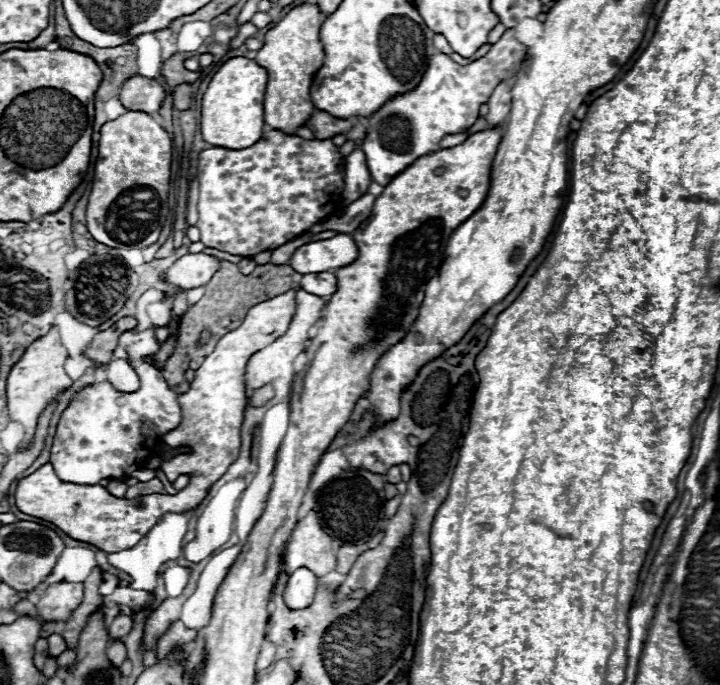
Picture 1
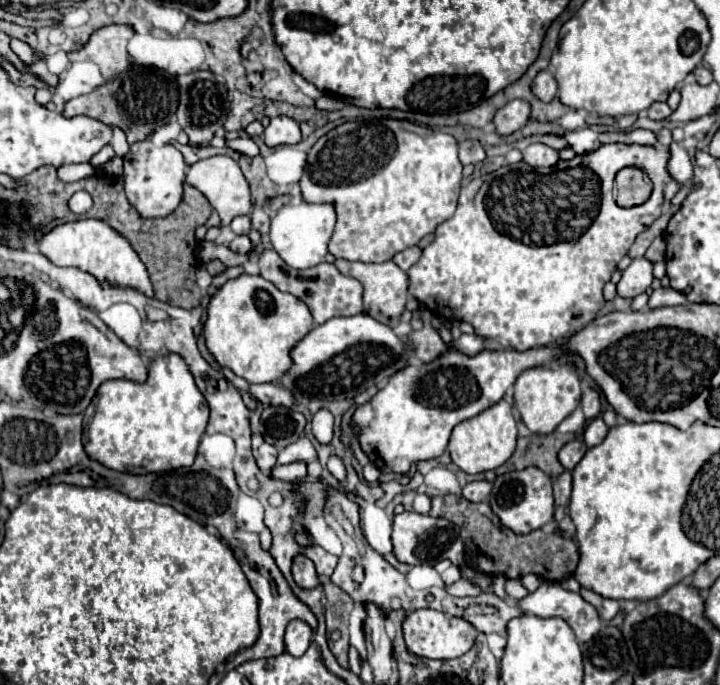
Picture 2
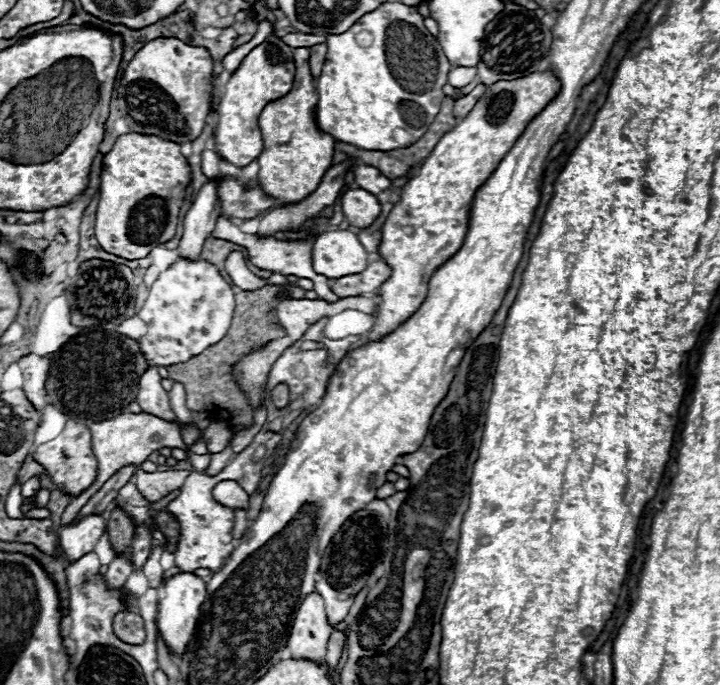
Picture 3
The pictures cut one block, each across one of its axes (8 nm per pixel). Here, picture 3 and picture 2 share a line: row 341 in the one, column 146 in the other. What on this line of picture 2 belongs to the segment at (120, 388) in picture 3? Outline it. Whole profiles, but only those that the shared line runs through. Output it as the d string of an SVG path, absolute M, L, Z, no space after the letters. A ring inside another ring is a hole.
M134 68L134 78L132 78L132 70L118 74L116 78L112 78L110 82L106 82L104 86L96 88L90 94L72 98L64 104L64 116L72 118L78 114L86 114L90 118L100 120L102 124L110 126L110 128L120 128L126 138L128 144L134 144L138 140L144 140L154 128L176 120L174 112L178 106L178 86L176 86L176 76L164 74L162 70L156 68Z

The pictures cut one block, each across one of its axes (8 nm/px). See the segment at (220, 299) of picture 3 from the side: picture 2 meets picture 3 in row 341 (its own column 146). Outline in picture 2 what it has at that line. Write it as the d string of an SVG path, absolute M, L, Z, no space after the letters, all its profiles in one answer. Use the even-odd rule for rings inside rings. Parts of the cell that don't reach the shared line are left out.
M148 140L136 142L130 146L130 152L124 156L122 182L124 182L126 198L142 218L146 220L166 218L170 216L170 212L174 212L174 208L178 208L182 200L182 186L186 172L188 166L182 160L182 154L172 144L156 148Z

